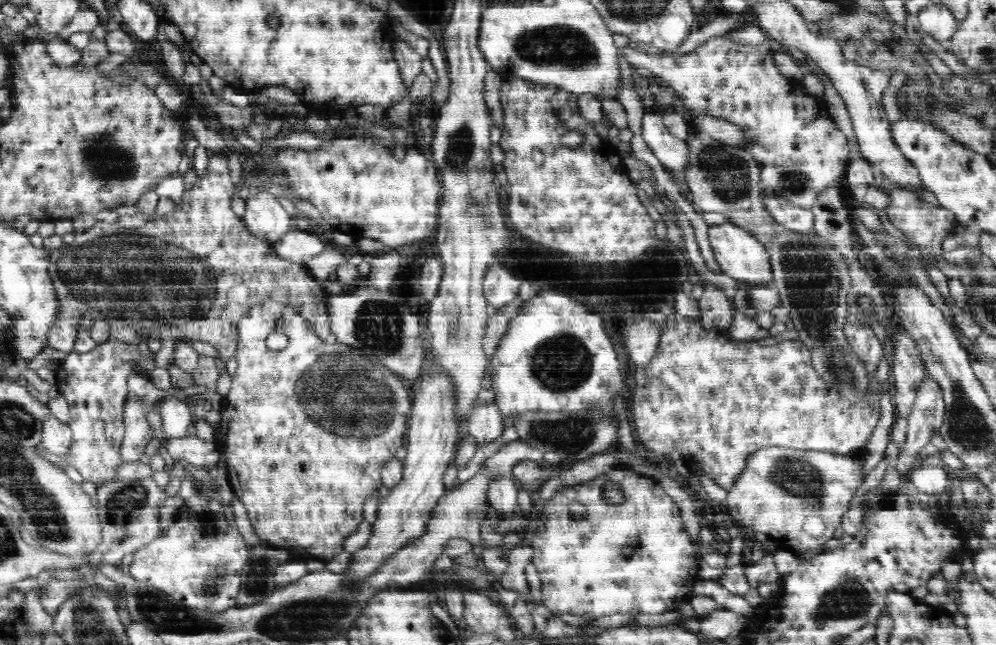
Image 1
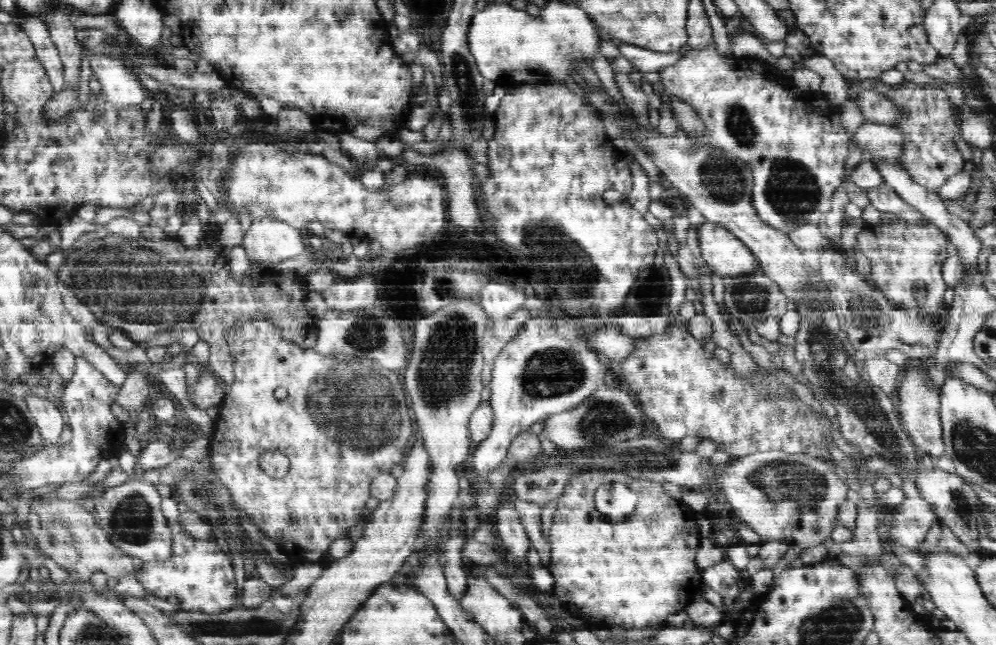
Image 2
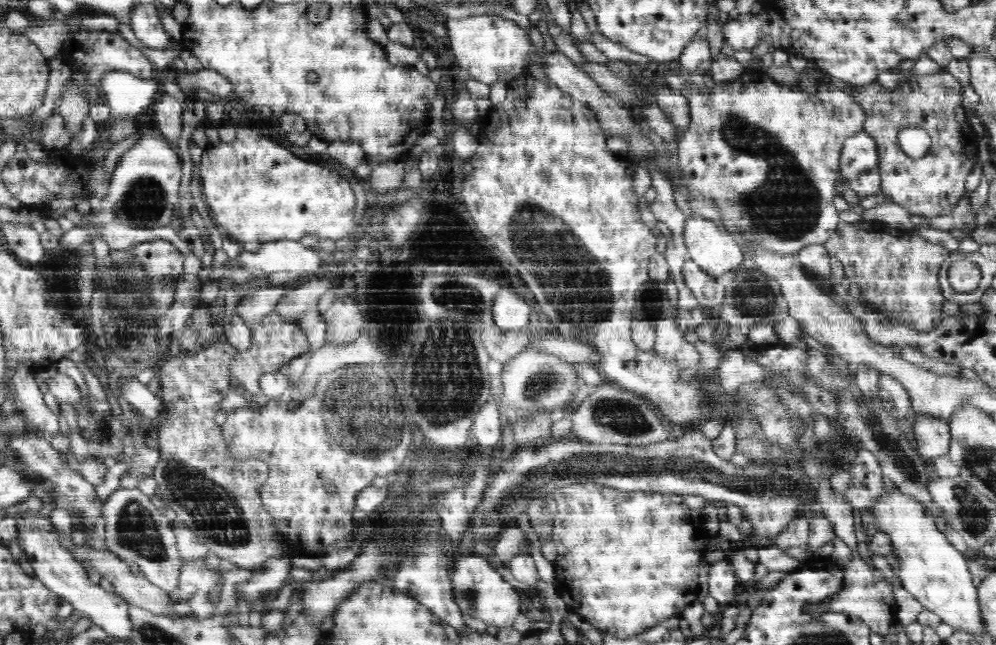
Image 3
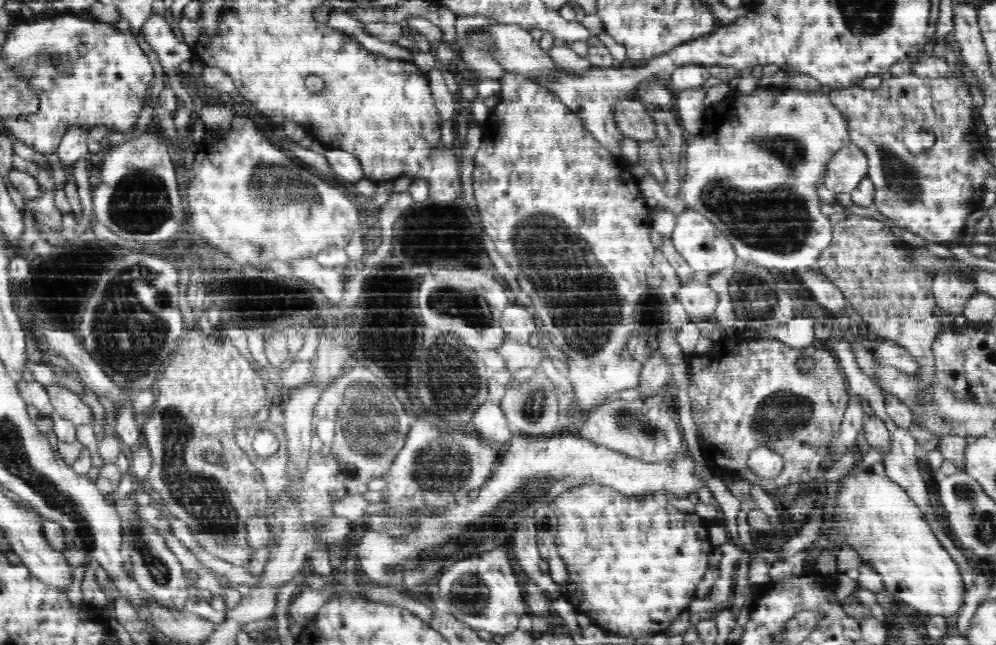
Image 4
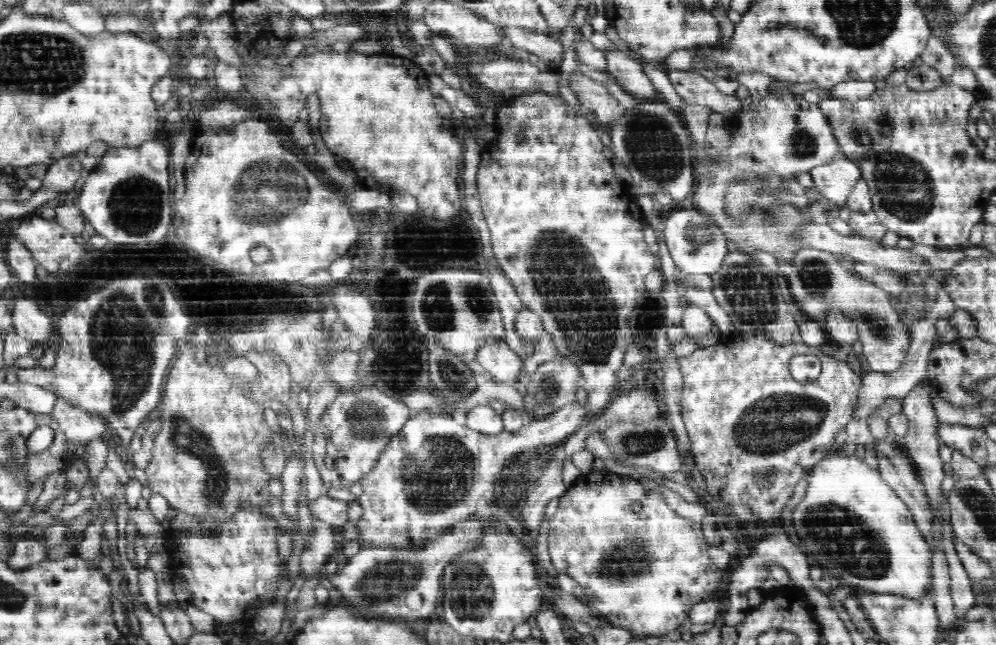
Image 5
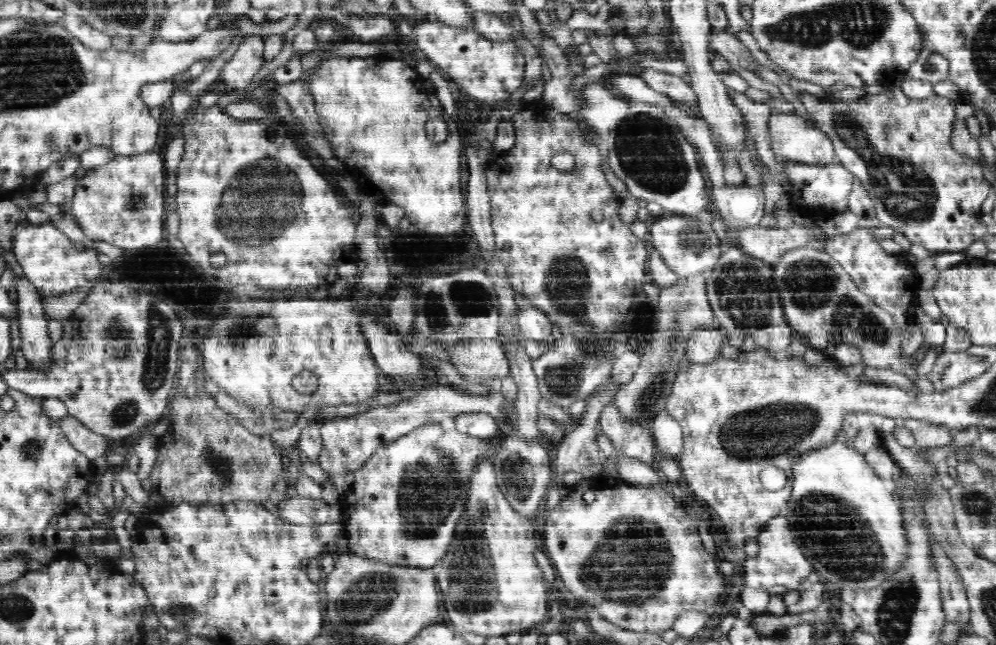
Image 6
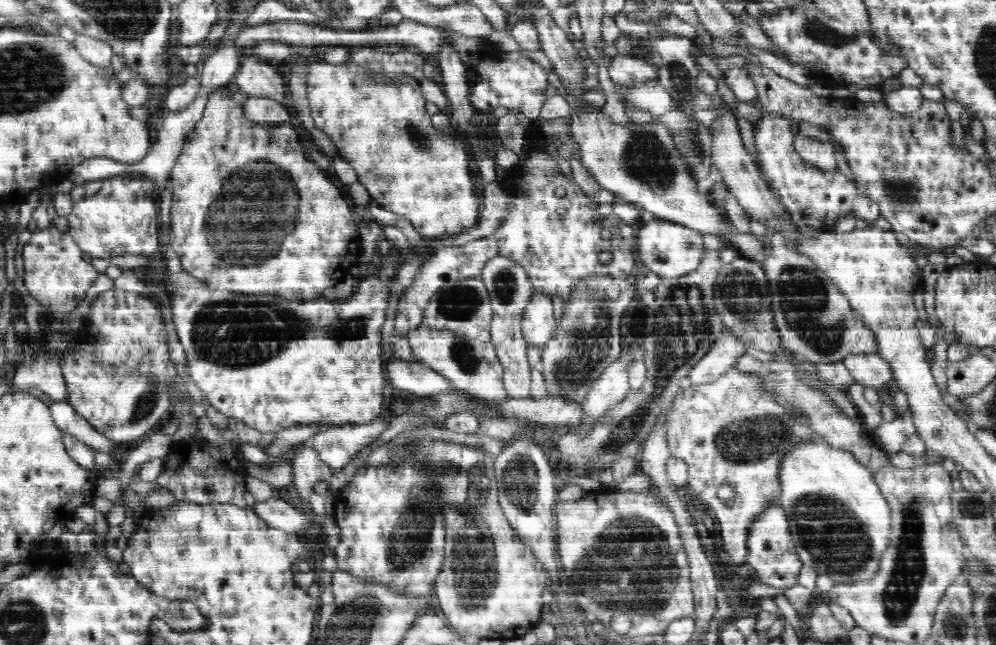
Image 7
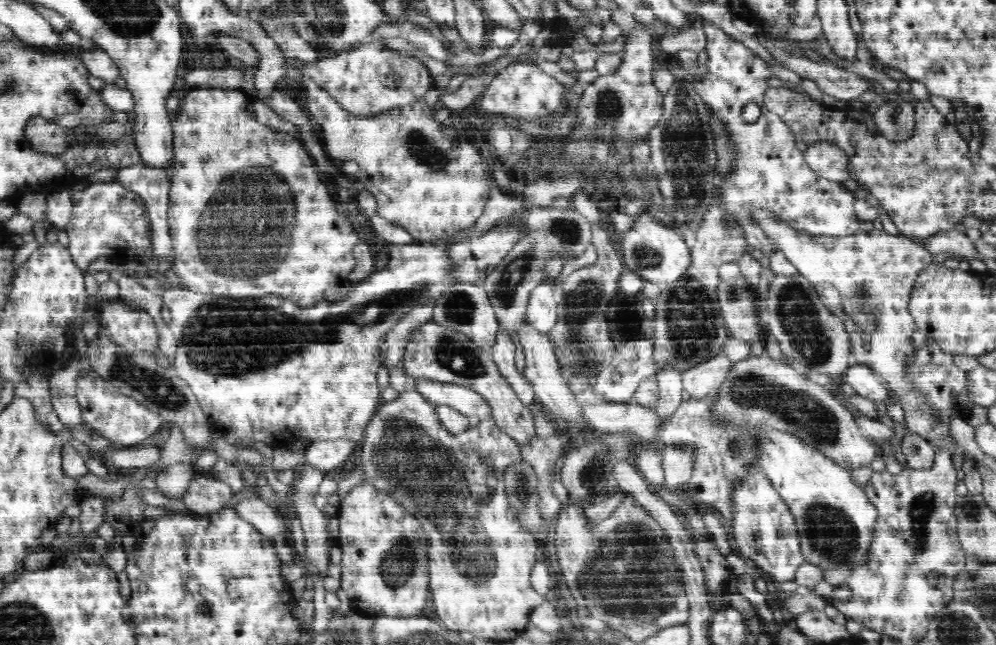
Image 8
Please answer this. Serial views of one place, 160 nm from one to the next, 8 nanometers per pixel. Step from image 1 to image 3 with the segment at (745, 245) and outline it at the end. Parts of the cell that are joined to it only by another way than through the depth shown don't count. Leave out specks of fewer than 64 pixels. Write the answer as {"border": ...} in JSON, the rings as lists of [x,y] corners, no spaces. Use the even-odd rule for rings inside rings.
{"border":[[[694,214],[687,218],[683,230],[688,258],[707,275],[719,277],[738,271],[747,258],[745,250],[733,235],[714,221]]]}

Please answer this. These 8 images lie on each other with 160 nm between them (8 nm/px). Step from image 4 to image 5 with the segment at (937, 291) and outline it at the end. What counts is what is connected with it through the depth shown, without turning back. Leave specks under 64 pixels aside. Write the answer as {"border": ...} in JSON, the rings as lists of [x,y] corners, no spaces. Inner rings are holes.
{"border":[[[941,286],[933,310],[928,312],[922,321],[912,324],[912,328],[909,330],[911,344],[907,352],[906,360],[901,368],[889,373],[865,370],[865,372],[860,375],[861,392],[858,396],[857,404],[859,404],[859,406],[857,412],[854,413],[854,418],[866,419],[872,412],[878,410],[887,399],[894,398],[902,400],[904,397],[908,396],[912,388],[918,386],[920,382],[923,382],[927,378],[930,352],[938,345],[936,322],[942,318],[948,319],[955,310],[956,305],[952,303],[950,295],[944,291],[944,286]]]}

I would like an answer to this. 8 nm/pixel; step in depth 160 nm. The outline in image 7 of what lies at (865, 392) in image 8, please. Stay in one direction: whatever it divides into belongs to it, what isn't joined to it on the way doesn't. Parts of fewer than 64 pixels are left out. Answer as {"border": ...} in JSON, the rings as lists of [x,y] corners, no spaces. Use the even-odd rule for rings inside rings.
{"border":[[[876,353],[846,356],[843,360],[856,384],[865,388],[881,390],[892,378],[891,368],[887,362]]]}

